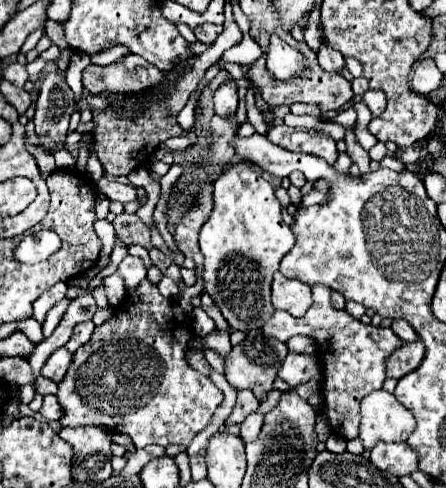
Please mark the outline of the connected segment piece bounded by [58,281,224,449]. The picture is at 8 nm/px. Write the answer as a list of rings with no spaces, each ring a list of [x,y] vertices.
[[[142,281],[136,295],[140,297],[138,303],[126,301],[116,307],[112,319],[96,327],[92,339],[74,353],[66,377],[58,383],[58,403],[64,411],[58,421],[62,427],[98,425],[114,433],[126,433],[138,449],[150,443],[162,447],[172,443],[188,445],[194,435],[210,425],[214,411],[224,401],[224,393],[204,373],[198,373],[188,365],[184,355],[192,331],[176,321],[174,315],[182,315],[178,303],[162,297],[158,287],[148,281]]]

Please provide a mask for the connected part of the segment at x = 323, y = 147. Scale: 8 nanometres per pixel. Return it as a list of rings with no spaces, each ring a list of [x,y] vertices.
[[[274,125],[268,129],[266,137],[272,143],[278,143],[280,147],[286,147],[290,151],[306,151],[314,155],[322,155],[328,163],[334,163],[338,159],[336,141],[314,129],[302,129],[302,127],[288,127],[288,125]]]

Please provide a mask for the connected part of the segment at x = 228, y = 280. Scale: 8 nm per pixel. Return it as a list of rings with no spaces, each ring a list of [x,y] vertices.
[[[246,163],[232,165],[214,181],[214,209],[200,229],[204,287],[232,329],[252,331],[270,319],[274,313],[270,303],[272,275],[294,243],[296,237],[282,219],[282,207],[270,181],[250,171]]]

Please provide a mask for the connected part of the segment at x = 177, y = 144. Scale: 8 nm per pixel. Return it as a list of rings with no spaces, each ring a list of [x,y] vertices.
[[[192,131],[188,133],[188,135],[180,136],[180,137],[172,137],[165,141],[165,145],[173,150],[185,150],[188,147],[191,147],[196,142],[196,134]]]

